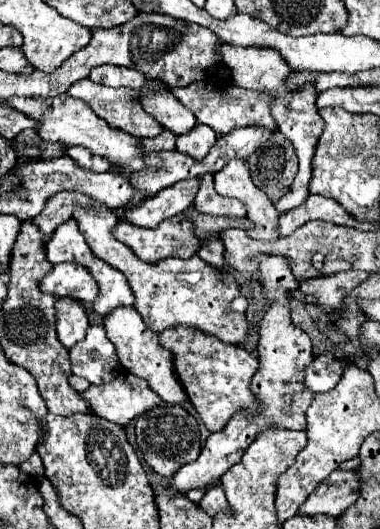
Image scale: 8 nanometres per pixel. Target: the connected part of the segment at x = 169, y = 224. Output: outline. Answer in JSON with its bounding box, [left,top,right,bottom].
[113,213,199,263]

